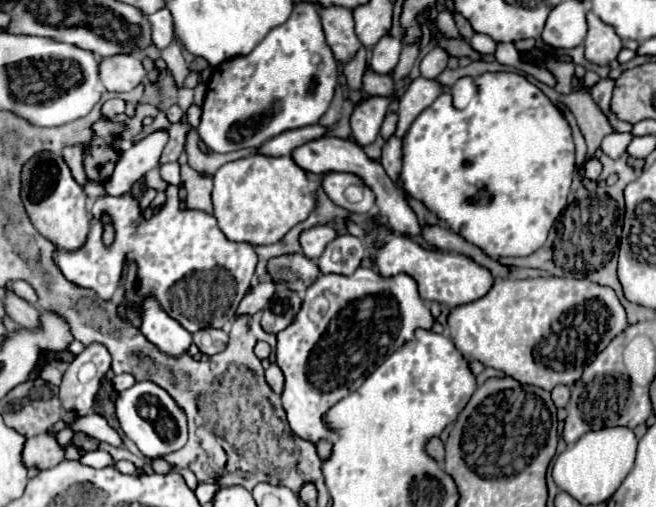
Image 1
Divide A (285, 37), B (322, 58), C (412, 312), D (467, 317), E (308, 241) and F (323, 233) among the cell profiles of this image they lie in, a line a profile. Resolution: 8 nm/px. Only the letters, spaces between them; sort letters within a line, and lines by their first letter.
A B
C
D
E F

